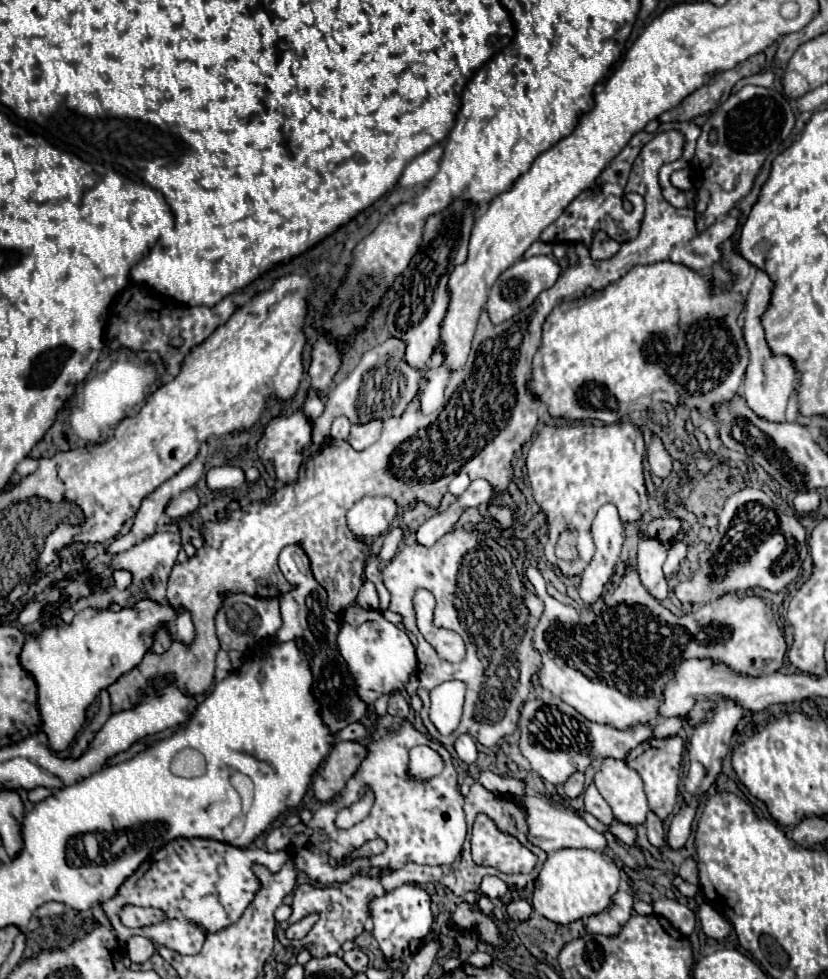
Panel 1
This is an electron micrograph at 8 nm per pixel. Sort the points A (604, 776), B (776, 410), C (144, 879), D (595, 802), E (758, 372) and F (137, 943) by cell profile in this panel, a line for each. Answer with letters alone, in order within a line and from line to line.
A
B E
C
D
F

